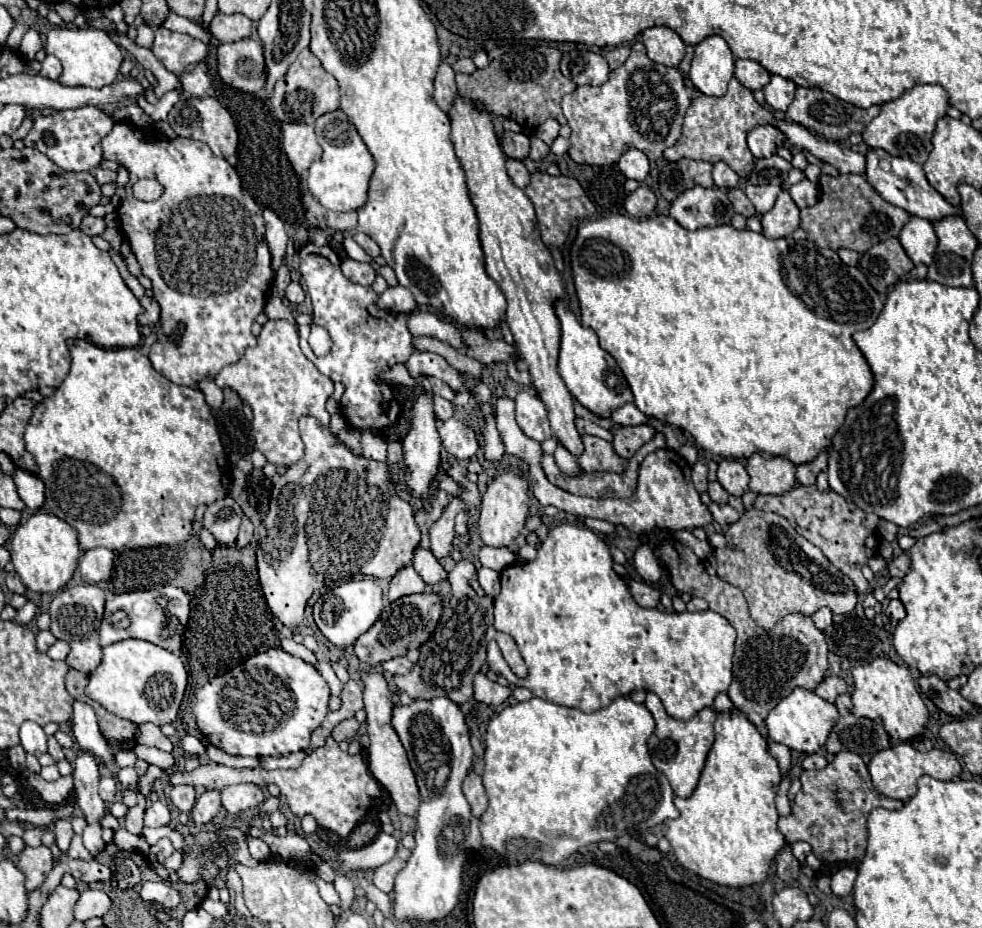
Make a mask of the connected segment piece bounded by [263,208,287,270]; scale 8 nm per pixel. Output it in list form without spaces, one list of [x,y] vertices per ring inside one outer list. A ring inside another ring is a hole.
[[[269,208],[263,210],[263,218],[265,218],[265,226],[267,226],[265,238],[269,242],[269,250],[271,250],[271,256],[273,256],[273,270],[277,270],[281,266],[281,260],[285,256],[285,246],[287,246],[285,226],[279,220],[279,216]]]

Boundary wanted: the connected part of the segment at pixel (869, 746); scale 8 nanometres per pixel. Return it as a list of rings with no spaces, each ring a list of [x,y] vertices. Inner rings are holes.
[[[841,694],[835,700],[835,706],[839,710],[839,720],[825,744],[825,750],[829,754],[839,754],[847,750],[867,758],[891,746],[889,734],[883,726],[875,726],[869,718],[857,718],[851,712],[853,704],[849,694]]]

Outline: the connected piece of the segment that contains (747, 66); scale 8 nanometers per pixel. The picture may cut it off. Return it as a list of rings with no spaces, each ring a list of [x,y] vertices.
[[[735,60],[735,78],[749,90],[761,90],[769,84],[771,74],[755,60]]]

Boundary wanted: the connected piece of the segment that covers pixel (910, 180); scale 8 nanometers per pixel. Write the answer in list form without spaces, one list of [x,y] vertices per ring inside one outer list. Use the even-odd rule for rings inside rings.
[[[869,150],[865,156],[867,156],[867,172],[865,172],[865,176],[867,176],[869,184],[873,184],[873,188],[875,188],[887,202],[891,202],[891,204],[895,204],[895,206],[907,210],[907,212],[913,214],[913,216],[925,218],[925,220],[929,220],[929,222],[939,222],[939,220],[943,220],[943,218],[947,218],[947,216],[961,216],[961,208],[951,206],[951,204],[927,182],[921,164],[891,156],[891,158],[889,158],[889,166],[891,166],[891,168],[889,168],[889,172],[885,172],[885,170],[881,170],[881,166],[879,166],[879,156],[877,156],[875,150]]]

